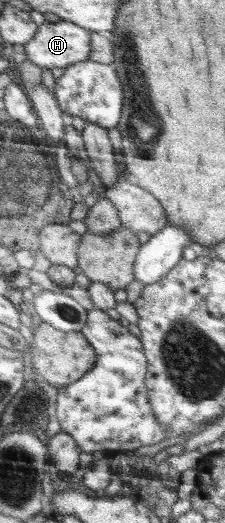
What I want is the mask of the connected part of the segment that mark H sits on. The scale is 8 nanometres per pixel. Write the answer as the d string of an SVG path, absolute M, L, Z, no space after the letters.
M69 20L44 22L34 40L25 44L25 52L28 58L41 68L68 68L91 58L93 36L94 32Z

